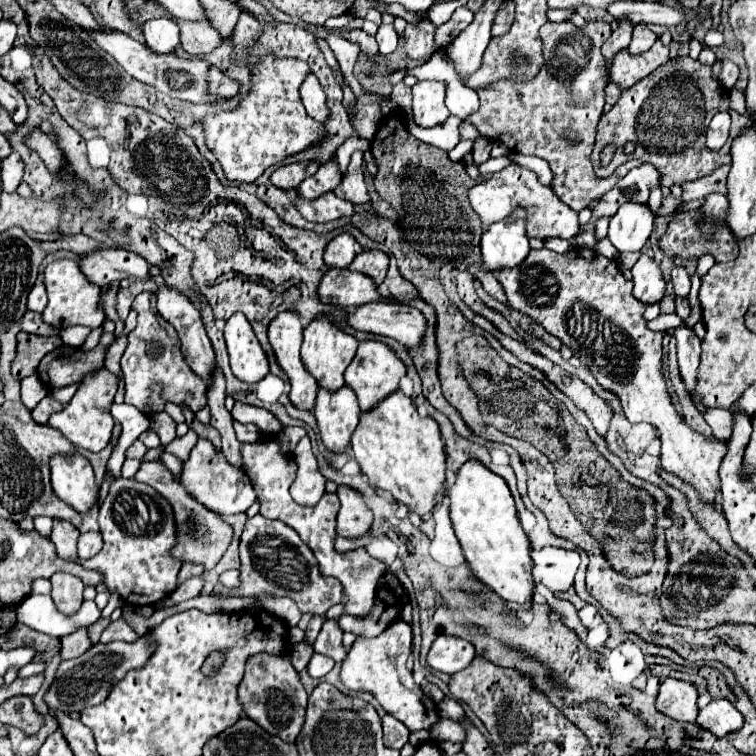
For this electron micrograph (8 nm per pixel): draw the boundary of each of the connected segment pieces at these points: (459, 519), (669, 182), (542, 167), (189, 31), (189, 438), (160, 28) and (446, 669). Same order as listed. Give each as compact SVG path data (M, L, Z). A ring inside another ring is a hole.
M469 459L455 473L455 483L445 487L445 497L449 497L453 529L473 575L497 591L507 603L529 603L533 595L529 539L521 527L505 479L489 471L479 459Z
M691 57L669 59L665 67L657 67L653 75L647 75L645 79L639 79L633 87L621 91L619 101L611 107L611 111L607 111L601 117L597 127L597 143L593 149L593 167L595 173L603 177L611 175L621 163L629 159L641 159L653 163L661 173L665 173L661 185L665 187L683 185L687 181L711 175L717 167L731 163L729 143L733 141L733 137L739 135L745 123L747 123L745 115L739 115L737 111L729 109L729 93L711 77L711 67L701 65ZM719 111L729 111L733 123L729 141L719 151L711 151L705 145L705 133L709 121ZM627 141L633 141L637 145L633 155L623 153L623 145ZM611 143L617 145L617 151L613 153L611 163L603 167L601 151Z
M515 153L515 155L509 155L509 157L511 157L517 165L533 171L542 184L550 187L553 174L547 161L536 156L517 155L517 153Z
M177 19L181 27L181 45L189 55L203 55L211 53L221 45L221 35L213 31L213 25L209 21L181 21Z
M190 429L187 434L181 438L175 438L165 447L165 451L171 453L182 461L186 461L189 457L191 449L196 445L198 435Z
M171 17L149 19L149 23L143 25L143 33L147 47L155 53L171 53L179 45L177 23Z
M439 635L427 655L427 663L433 669L449 675L465 669L473 659L475 659L473 643L453 635Z

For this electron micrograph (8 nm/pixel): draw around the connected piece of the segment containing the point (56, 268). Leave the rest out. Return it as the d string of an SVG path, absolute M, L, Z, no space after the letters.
M61 259L51 263L45 269L45 287L49 293L49 303L43 311L43 321L63 329L63 327L71 327L71 325L87 325L91 329L99 327L105 321L105 313L99 307L99 299L101 299L101 289L93 283L89 283L85 279L85 275L81 275L81 269L75 261L71 259Z

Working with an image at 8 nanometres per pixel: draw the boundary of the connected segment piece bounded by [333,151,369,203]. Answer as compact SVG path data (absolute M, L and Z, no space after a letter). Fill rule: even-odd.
M355 151L351 155L351 163L347 167L347 173L343 175L341 183L333 191L337 197L347 199L351 203L367 203L367 187L363 181L363 151Z

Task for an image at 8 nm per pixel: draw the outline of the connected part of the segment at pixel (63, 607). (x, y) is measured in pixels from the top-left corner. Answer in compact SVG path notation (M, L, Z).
M55 573L51 577L51 583L53 583L51 597L55 601L55 607L63 615L75 615L84 601L85 585L75 575L69 573Z

